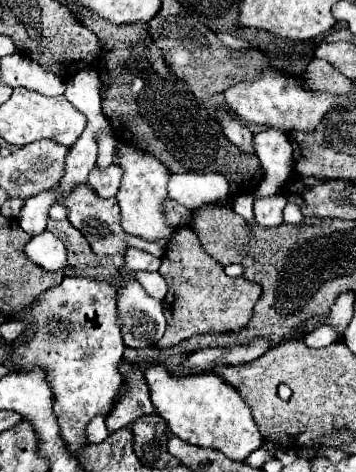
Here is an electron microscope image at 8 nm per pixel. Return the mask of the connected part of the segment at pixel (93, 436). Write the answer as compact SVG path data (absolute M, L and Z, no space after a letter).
M98 413L98 417L94 417L90 421L90 425L86 427L86 441L88 443L102 443L108 437L108 429L106 429L106 413Z

